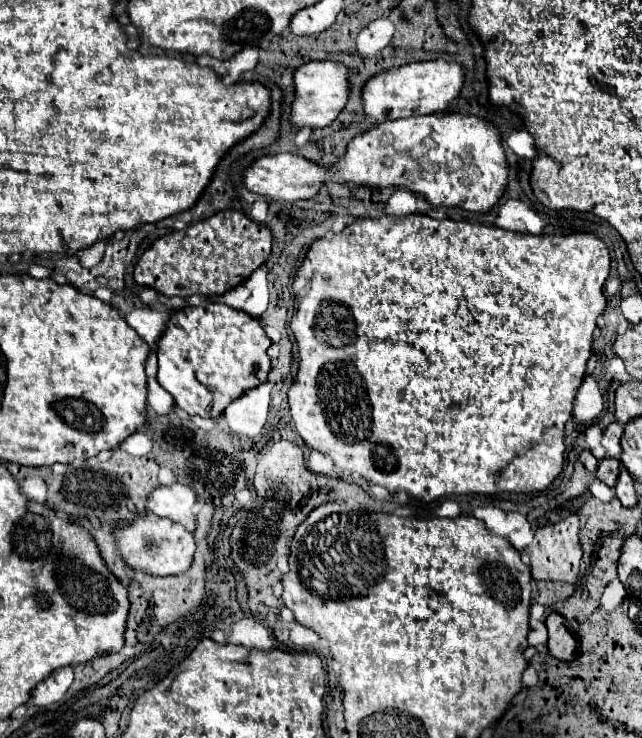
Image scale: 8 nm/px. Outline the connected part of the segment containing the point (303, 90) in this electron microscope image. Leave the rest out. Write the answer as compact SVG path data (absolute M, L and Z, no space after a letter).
M310 61L294 73L294 101L290 111L290 125L294 129L322 129L330 125L344 109L348 99L348 69L334 61Z

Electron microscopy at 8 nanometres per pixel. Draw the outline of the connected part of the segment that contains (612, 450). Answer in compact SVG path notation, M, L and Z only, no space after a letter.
M610 423L604 429L602 435L602 447L606 449L608 457L620 457L620 437L622 437L622 425L620 423Z

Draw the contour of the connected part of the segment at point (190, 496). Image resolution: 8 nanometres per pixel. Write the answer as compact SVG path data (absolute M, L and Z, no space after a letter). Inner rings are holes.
M174 483L168 487L160 485L146 499L146 507L152 513L156 513L158 517L168 517L184 525L188 531L194 531L196 527L194 503L196 503L196 493L182 483Z

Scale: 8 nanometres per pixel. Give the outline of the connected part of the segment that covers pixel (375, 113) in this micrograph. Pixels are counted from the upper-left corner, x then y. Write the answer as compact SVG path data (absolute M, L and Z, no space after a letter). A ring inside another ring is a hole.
M422 61L408 63L402 67L392 67L372 75L362 87L362 105L364 115L372 123L386 123L400 117L418 117L442 111L460 91L464 81L464 71L454 61Z

